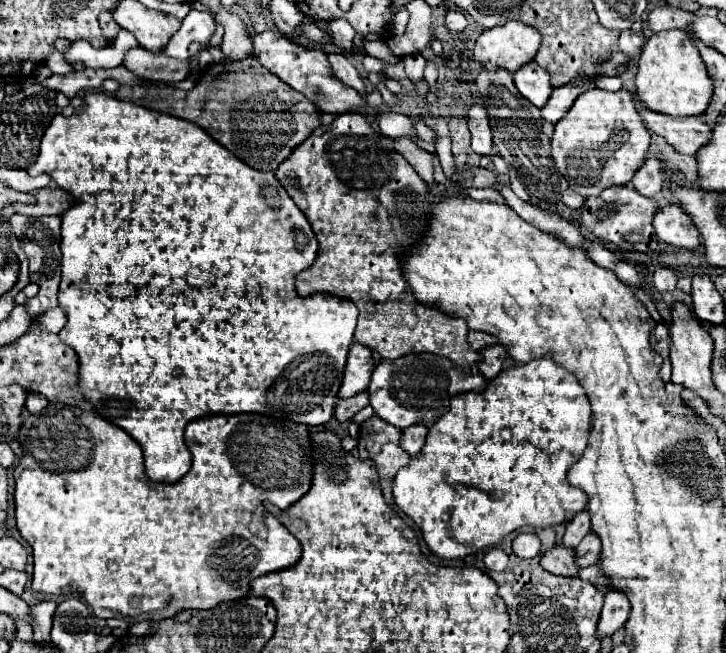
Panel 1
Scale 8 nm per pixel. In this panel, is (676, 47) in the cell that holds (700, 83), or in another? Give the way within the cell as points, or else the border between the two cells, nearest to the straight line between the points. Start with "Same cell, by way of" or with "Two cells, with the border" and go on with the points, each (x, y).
Same cell, by way of (676, 71)

